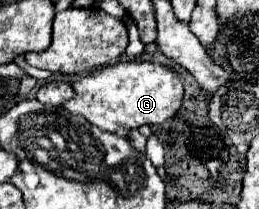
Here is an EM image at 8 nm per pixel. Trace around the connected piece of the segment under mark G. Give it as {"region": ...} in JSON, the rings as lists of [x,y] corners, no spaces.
{"region":[[[122,61],[118,65],[104,65],[104,69],[94,69],[92,73],[74,81],[72,89],[74,89],[74,97],[62,105],[66,111],[70,111],[72,115],[84,117],[88,123],[92,123],[104,131],[112,131],[112,133],[120,133],[120,135],[128,133],[132,129],[138,129],[140,125],[158,125],[158,123],[166,121],[180,109],[182,95],[184,95],[182,79],[176,73],[172,73],[170,69],[166,69],[158,63],[150,63],[150,61]]]}

